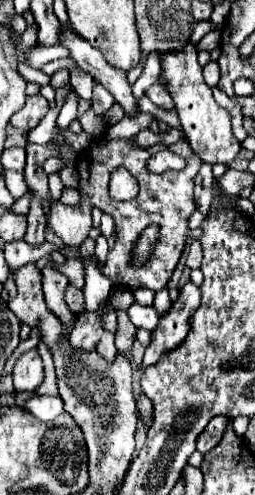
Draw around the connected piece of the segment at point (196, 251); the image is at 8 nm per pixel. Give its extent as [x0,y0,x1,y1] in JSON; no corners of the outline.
[186,240,202,268]

